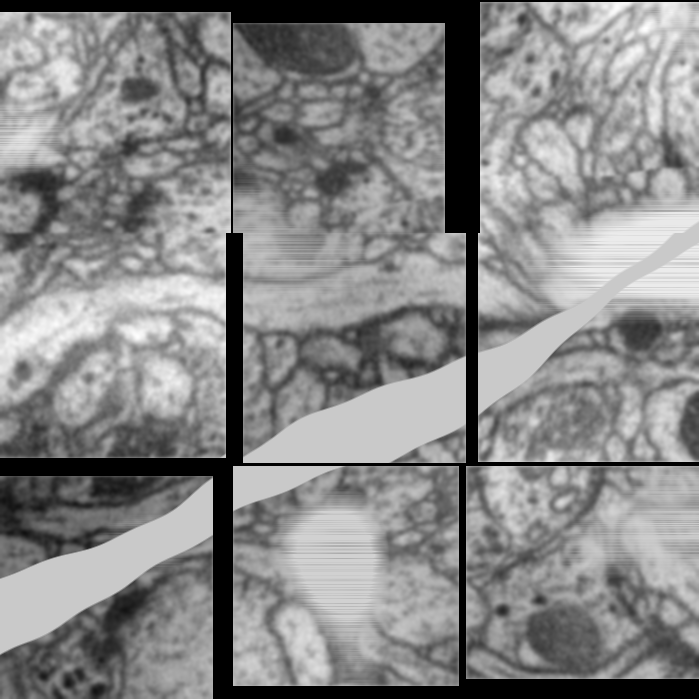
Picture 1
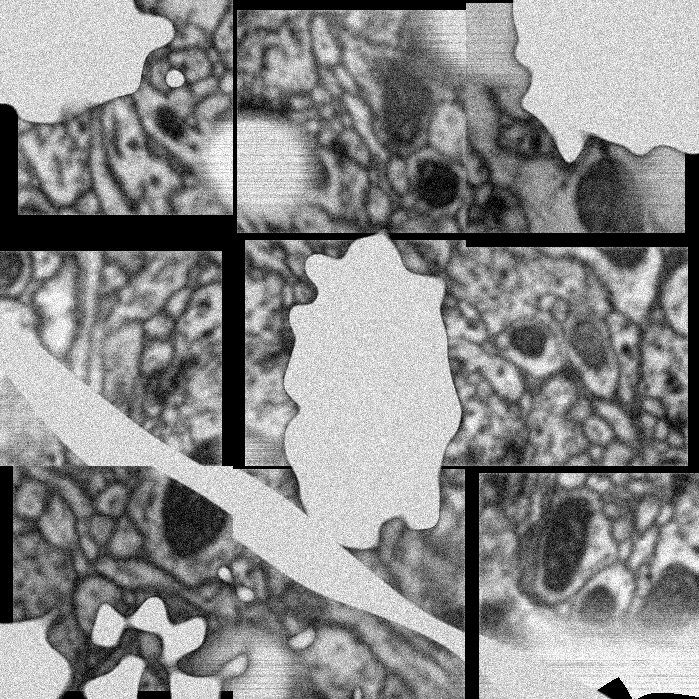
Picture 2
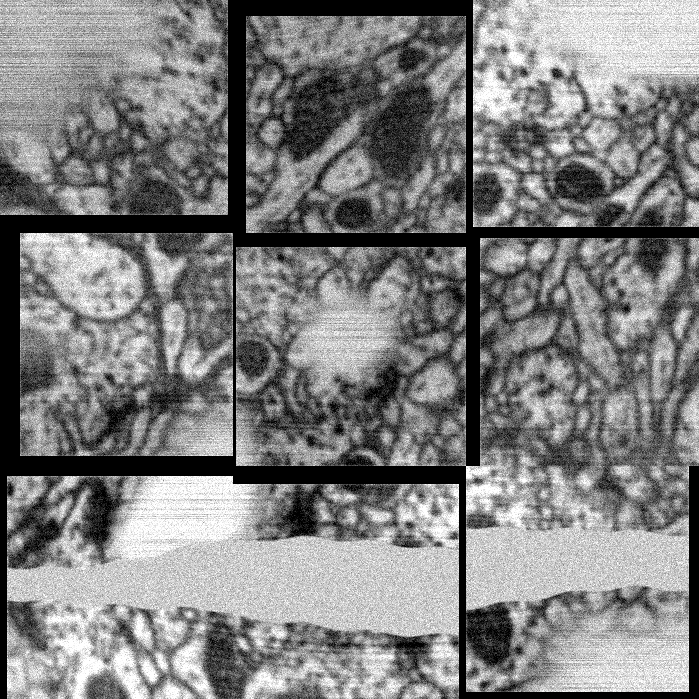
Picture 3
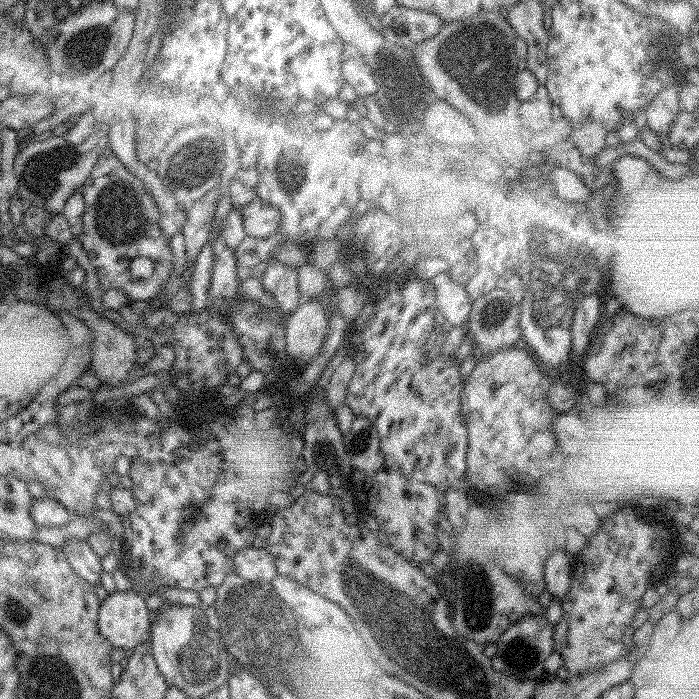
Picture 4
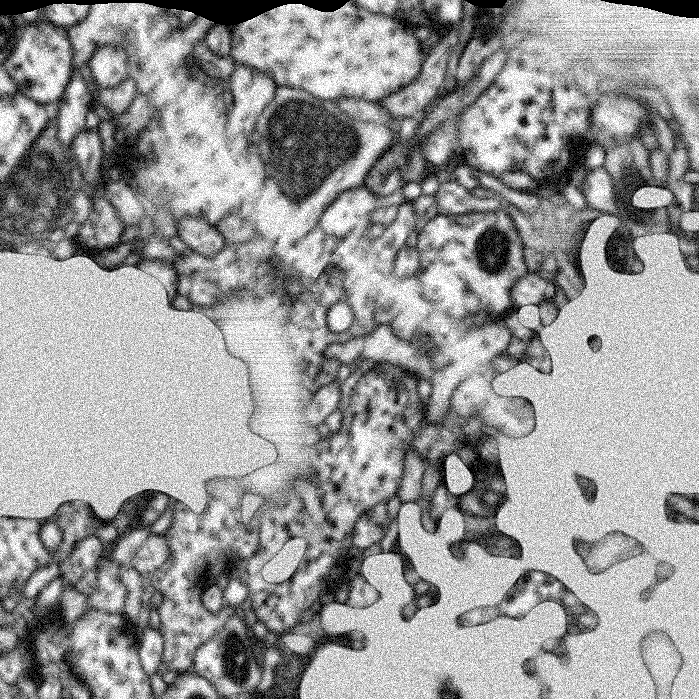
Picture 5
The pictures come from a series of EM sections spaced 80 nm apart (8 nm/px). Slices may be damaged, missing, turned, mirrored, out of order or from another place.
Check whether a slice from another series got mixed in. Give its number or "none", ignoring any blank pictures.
1

